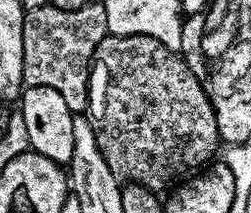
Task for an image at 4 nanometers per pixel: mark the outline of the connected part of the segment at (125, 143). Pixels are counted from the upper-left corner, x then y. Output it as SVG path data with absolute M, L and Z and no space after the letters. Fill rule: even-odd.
M108 35L101 39L101 43L97 43L95 58L91 60L91 81L87 84L87 104L93 135L97 139L97 147L100 148L101 155L105 157L110 171L119 178L120 182L143 185L154 191L162 191L161 189L167 191L176 183L182 182L216 160L215 152L218 151L219 145L221 146L221 138L217 127L217 115L213 111L207 92L201 87L197 75L193 75L193 71L176 50L165 47L165 43L149 35L121 35L120 37Z

